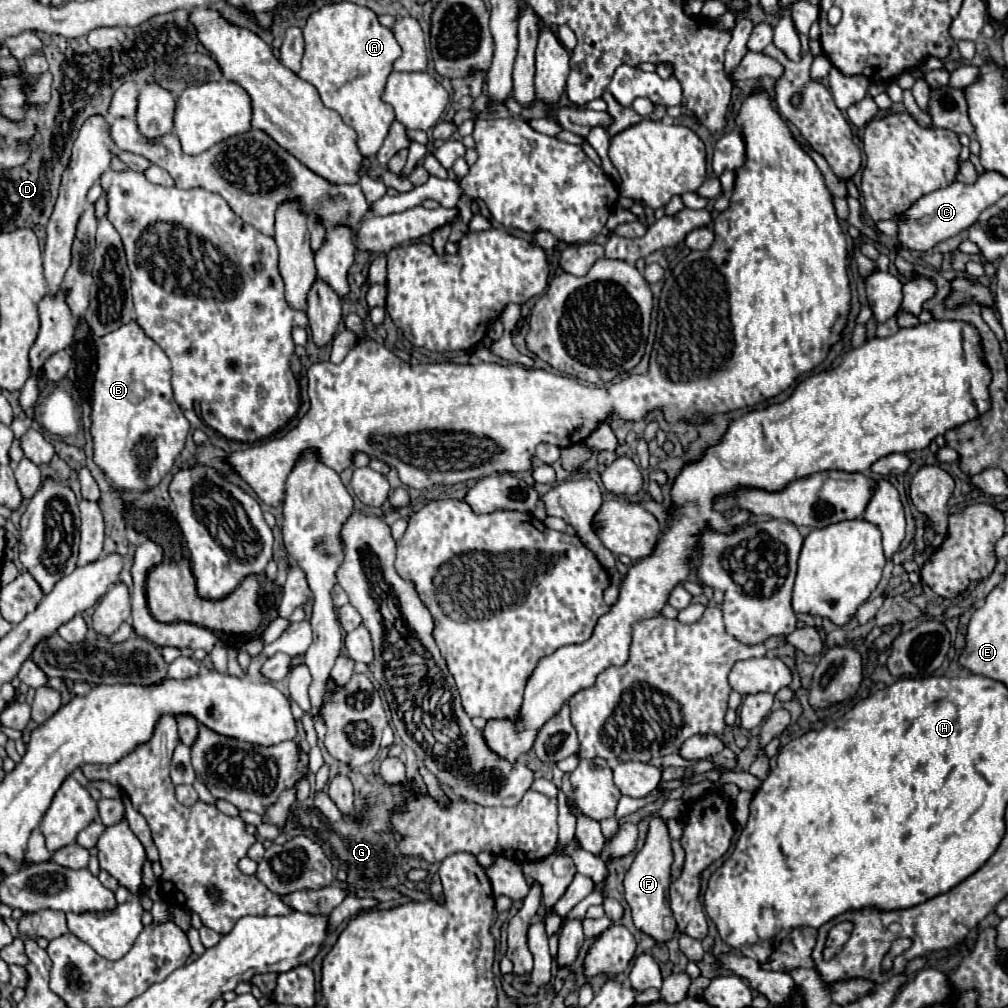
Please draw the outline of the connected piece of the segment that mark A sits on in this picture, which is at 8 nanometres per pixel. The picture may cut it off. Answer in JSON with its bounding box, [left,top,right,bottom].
[299,2,401,156]

